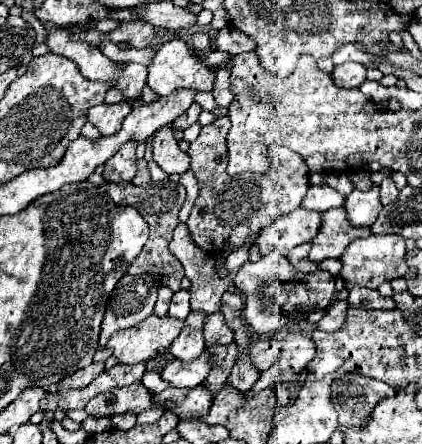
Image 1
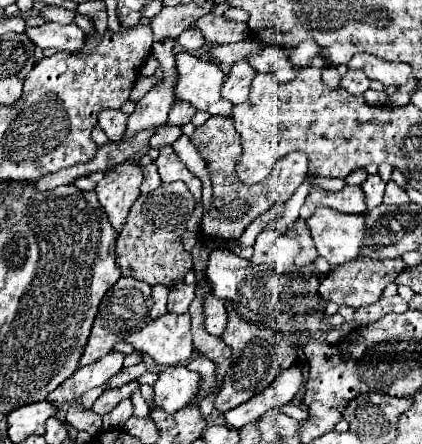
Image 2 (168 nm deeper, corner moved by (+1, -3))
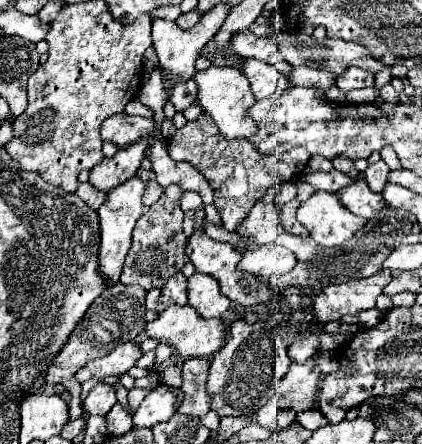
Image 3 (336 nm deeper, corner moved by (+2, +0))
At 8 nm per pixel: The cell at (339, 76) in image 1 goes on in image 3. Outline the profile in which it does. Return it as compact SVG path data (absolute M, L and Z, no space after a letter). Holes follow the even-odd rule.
M349 68L345 70L339 78L337 78L337 86L343 92L351 92L351 90L359 90L359 88L369 88L373 86L375 74L369 74L369 70L361 70L361 68Z

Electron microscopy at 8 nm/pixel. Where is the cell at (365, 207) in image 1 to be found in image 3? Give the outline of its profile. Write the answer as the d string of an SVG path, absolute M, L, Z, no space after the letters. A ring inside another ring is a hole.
M379 160L375 164L369 164L369 168L365 170L365 180L373 192L381 192L387 182L387 174L389 174L387 164L383 160Z

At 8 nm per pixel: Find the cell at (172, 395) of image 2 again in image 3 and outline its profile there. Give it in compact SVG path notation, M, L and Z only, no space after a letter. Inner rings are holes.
M159 386L141 402L139 410L133 414L135 428L151 428L159 422L165 422L175 414L175 394L169 386Z

